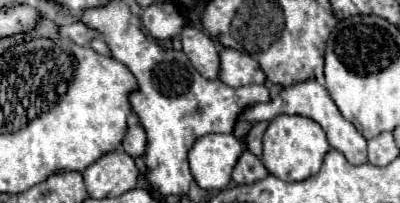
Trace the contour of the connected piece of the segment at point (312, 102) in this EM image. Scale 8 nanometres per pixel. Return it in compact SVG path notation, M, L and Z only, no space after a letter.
M310 80L310 82L300 82L300 84L294 84L290 88L284 88L268 104L256 104L256 106L246 108L240 114L240 120L248 120L250 124L258 124L262 120L272 120L272 118L282 116L282 114L300 114L300 116L306 116L306 118L312 118L314 122L318 122L322 126L322 130L326 132L326 138L328 138L330 146L334 150L342 152L344 158L348 158L348 162L352 162L352 164L364 164L368 160L368 150L366 150L364 136L340 114L338 106L334 104L334 100L330 98L328 90L322 84Z

